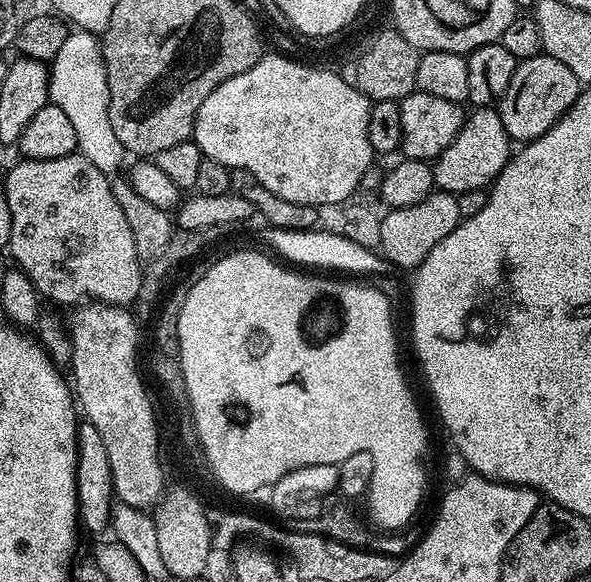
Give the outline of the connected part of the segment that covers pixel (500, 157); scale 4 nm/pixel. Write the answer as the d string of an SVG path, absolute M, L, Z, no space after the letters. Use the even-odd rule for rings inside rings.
M493 106L476 107L466 117L463 128L459 128L459 136L455 136L455 140L451 140L451 144L443 148L443 152L432 163L434 187L456 195L486 189L509 162L509 146L511 140L507 136L507 128L503 128L499 112Z

